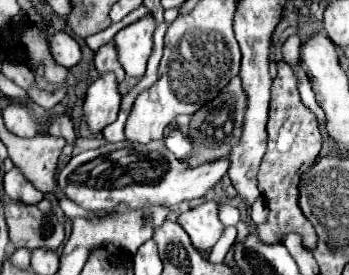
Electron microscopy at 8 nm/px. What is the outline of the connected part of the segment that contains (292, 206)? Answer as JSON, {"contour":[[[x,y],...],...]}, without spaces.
{"contour":[[[277,62],[277,76],[271,86],[271,104],[267,120],[267,152],[261,160],[257,174],[261,196],[269,208],[267,220],[257,224],[257,236],[265,244],[281,244],[289,232],[295,232],[303,240],[303,248],[313,250],[317,246],[317,234],[313,224],[303,216],[297,198],[299,198],[299,180],[305,170],[315,164],[315,158],[321,150],[323,136],[319,130],[317,116],[301,102],[299,80],[287,62]]]}

